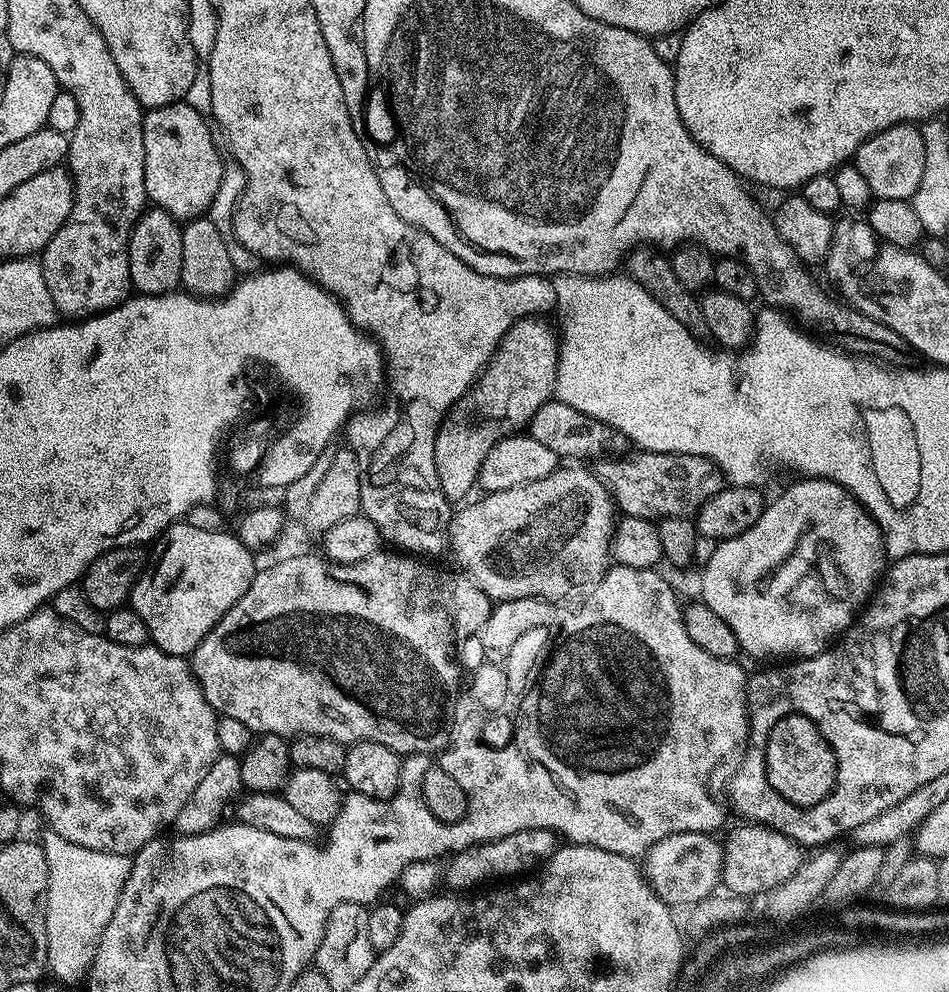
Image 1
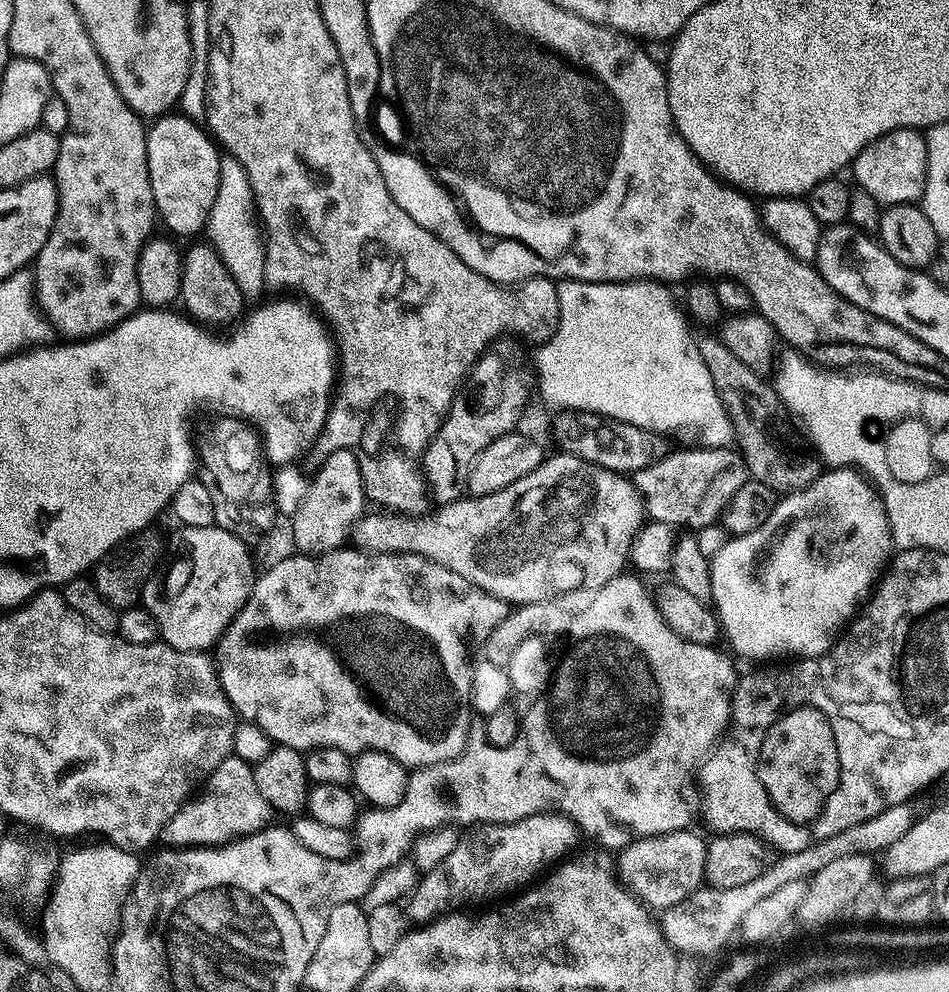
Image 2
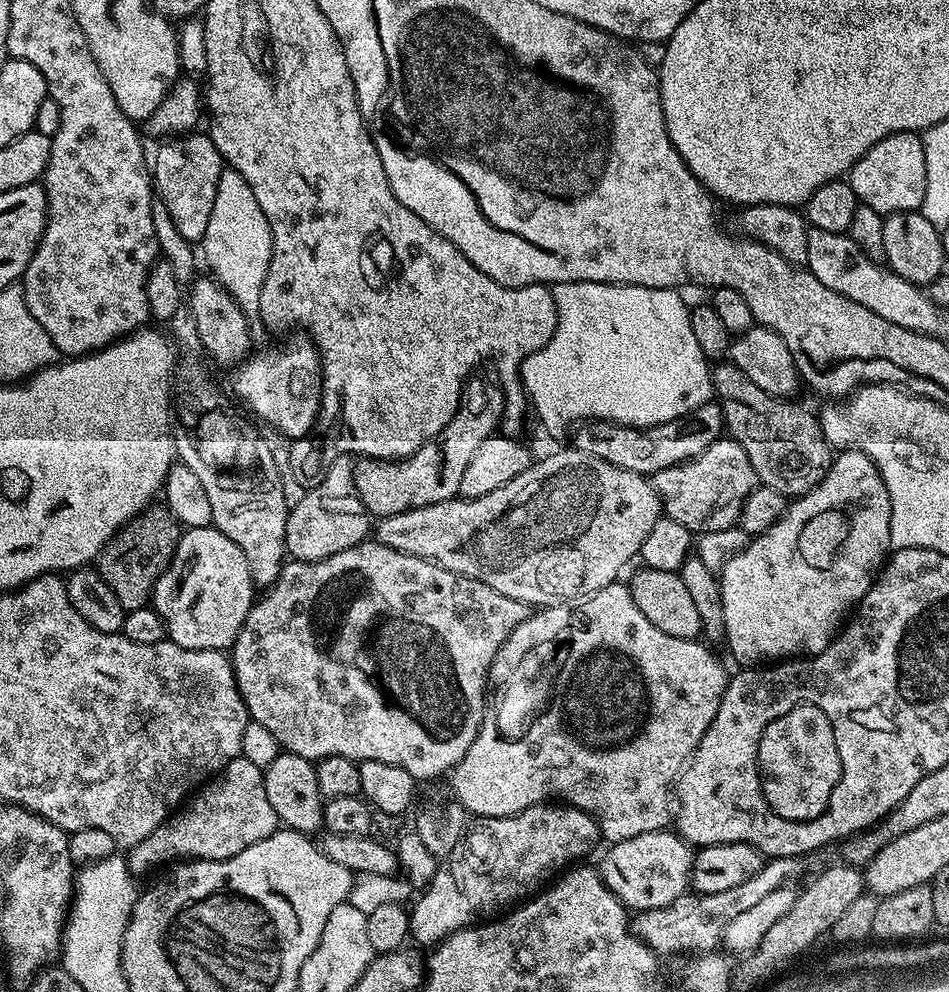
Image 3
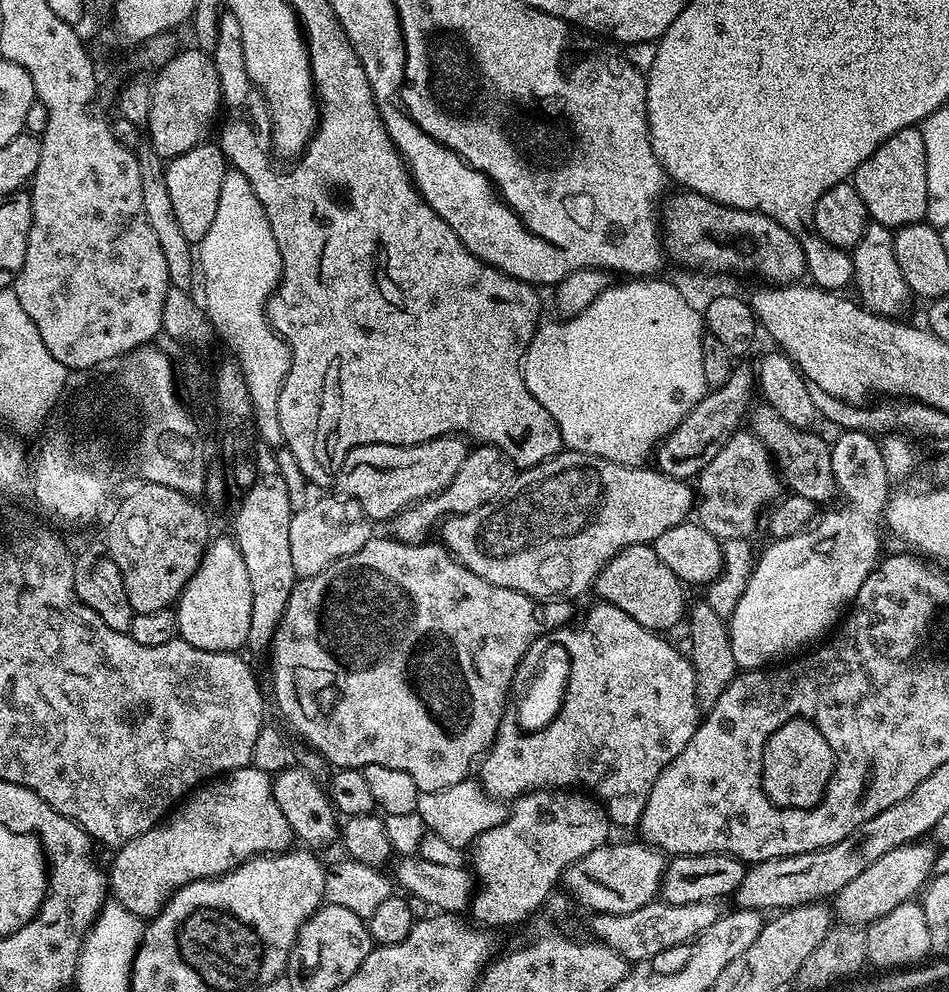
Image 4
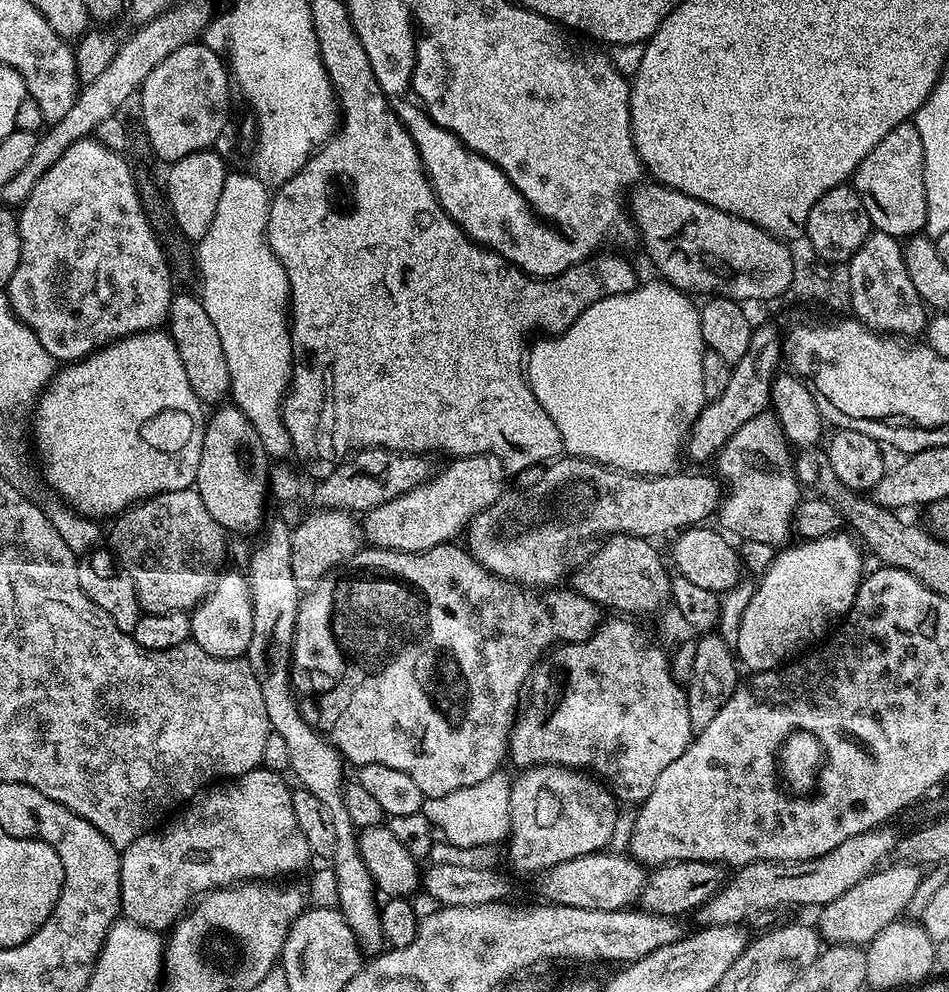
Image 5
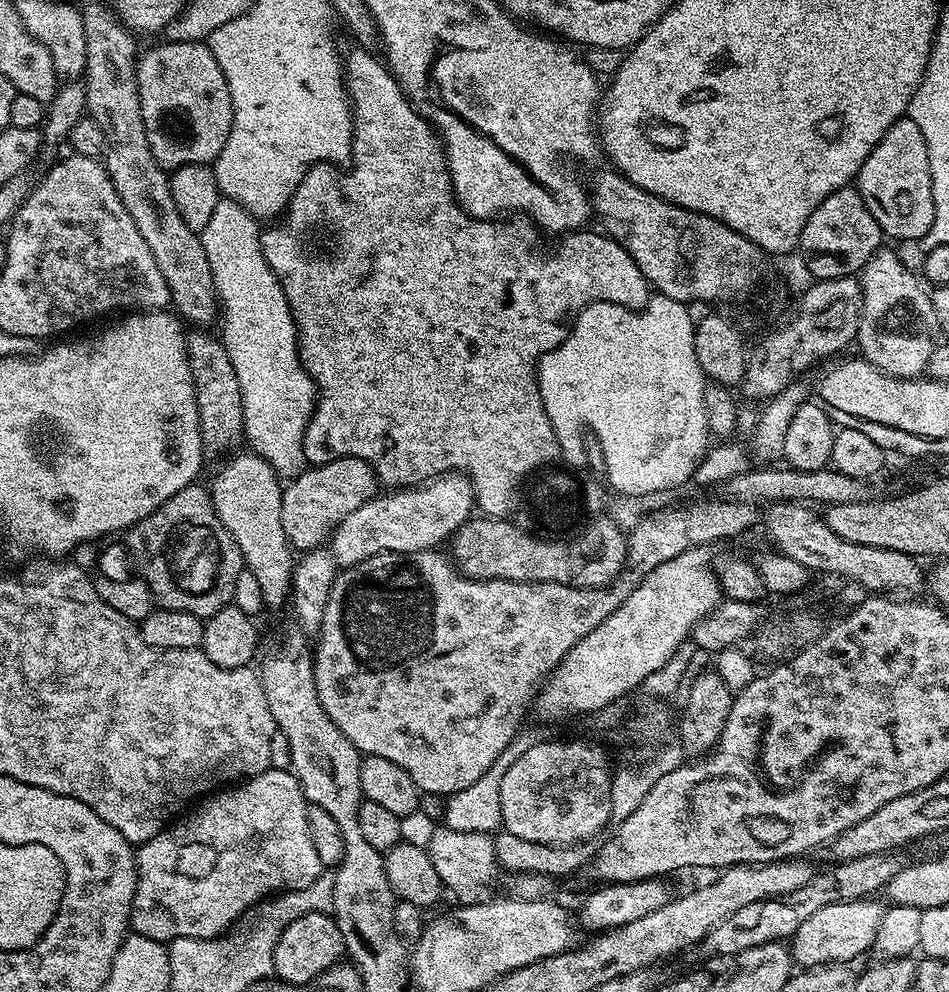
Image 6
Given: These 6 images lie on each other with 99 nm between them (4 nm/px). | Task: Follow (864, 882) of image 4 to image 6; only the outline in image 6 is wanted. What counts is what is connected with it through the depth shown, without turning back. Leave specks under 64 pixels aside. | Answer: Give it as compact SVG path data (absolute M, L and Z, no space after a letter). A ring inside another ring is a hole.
M876 898L834 902L834 906L822 906L790 937L793 961L801 969L814 968L818 964L848 964L864 951L871 949L878 933L878 926L885 909Z

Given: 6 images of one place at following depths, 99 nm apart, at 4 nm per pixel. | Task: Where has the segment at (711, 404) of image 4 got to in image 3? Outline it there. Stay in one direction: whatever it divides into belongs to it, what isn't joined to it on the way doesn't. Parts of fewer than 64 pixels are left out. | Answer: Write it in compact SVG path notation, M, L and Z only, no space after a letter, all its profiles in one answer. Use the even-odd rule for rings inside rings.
M709 402L696 409L694 414L680 416L677 420L652 424L648 428L633 428L631 424L615 424L613 420L586 420L575 429L574 446L579 452L602 458L622 470L637 472L639 476L652 477L658 470L693 460L702 454L725 431L724 415L719 403Z

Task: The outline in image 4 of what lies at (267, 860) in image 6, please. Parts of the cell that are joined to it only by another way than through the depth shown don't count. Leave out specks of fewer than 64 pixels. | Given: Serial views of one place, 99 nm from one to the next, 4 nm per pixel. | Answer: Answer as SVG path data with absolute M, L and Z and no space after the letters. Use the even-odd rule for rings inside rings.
M235 768L223 778L213 779L195 789L186 802L181 803L159 826L119 845L115 849L116 857L112 860L112 872L110 868L110 892L115 901L126 906L130 914L151 918L163 910L177 888L186 886L191 880L222 876L239 864L245 864L253 856L267 856L291 849L294 837L290 822L286 822L278 802L274 802L272 781L273 777L269 773L257 768Z

